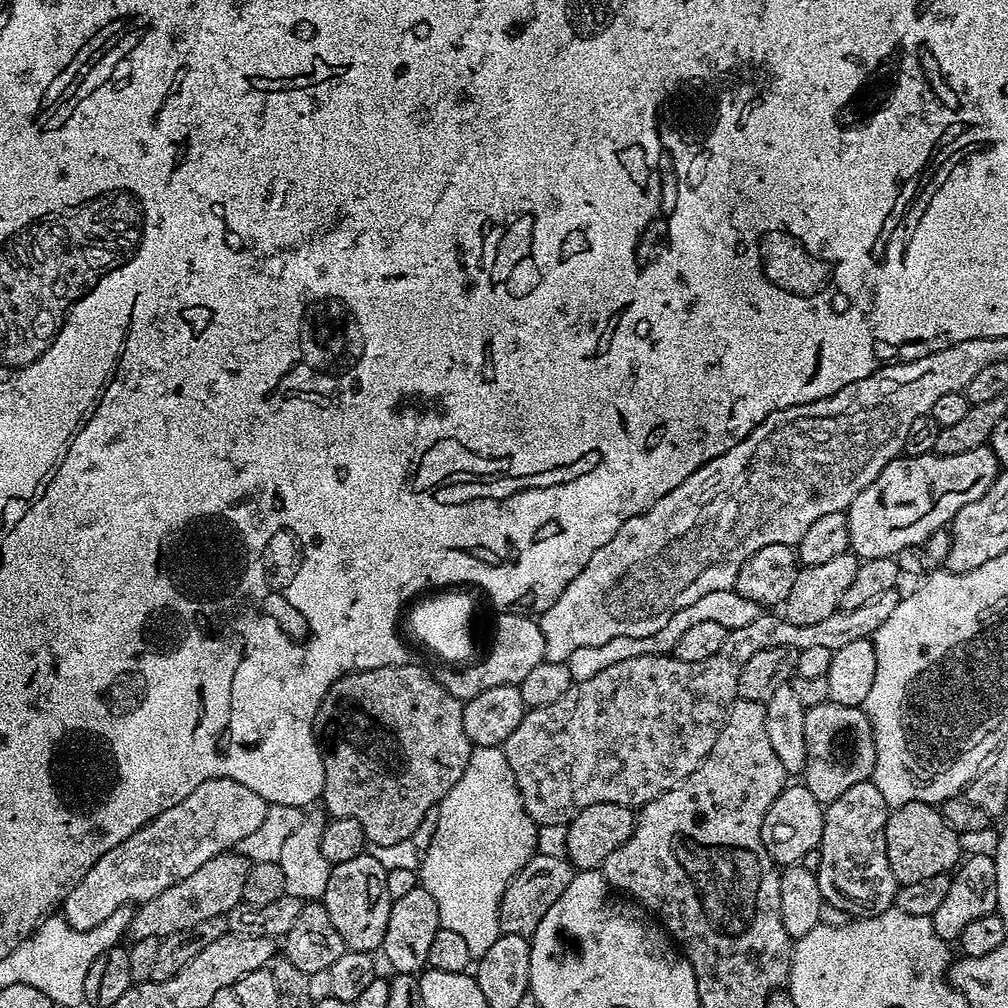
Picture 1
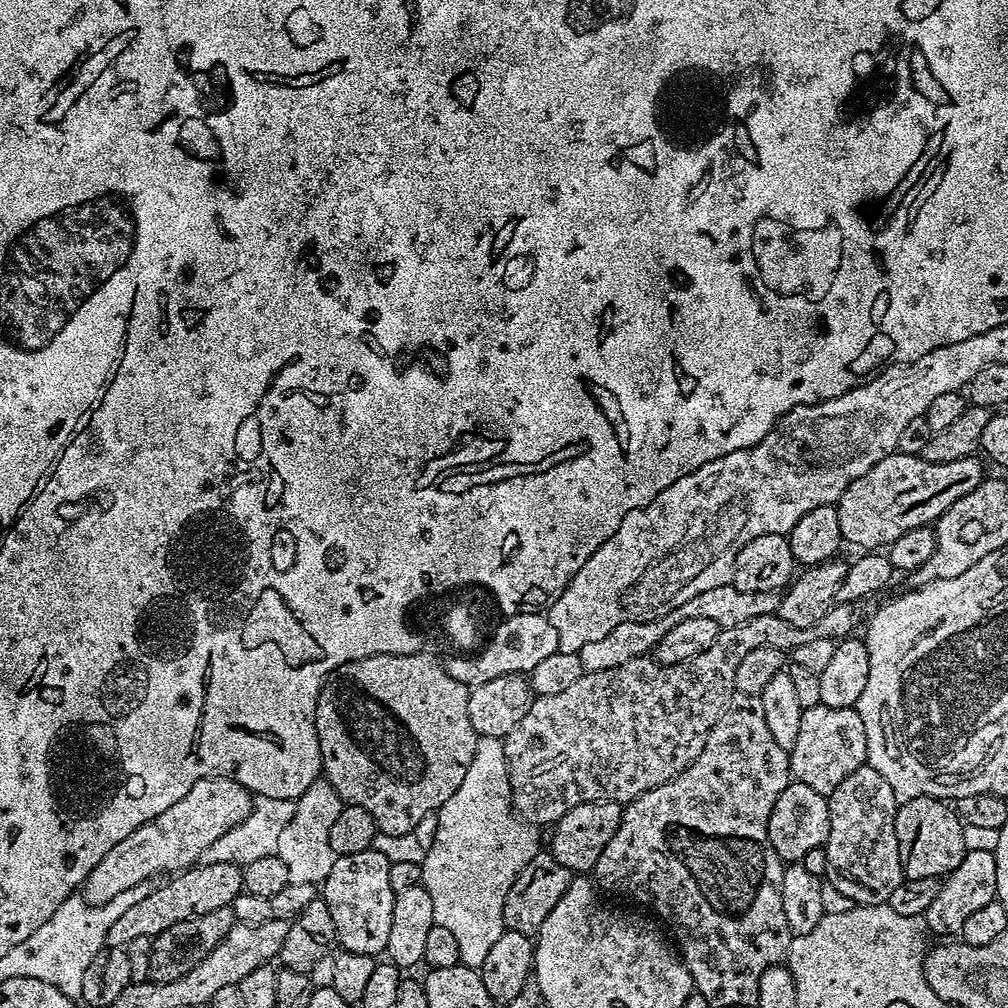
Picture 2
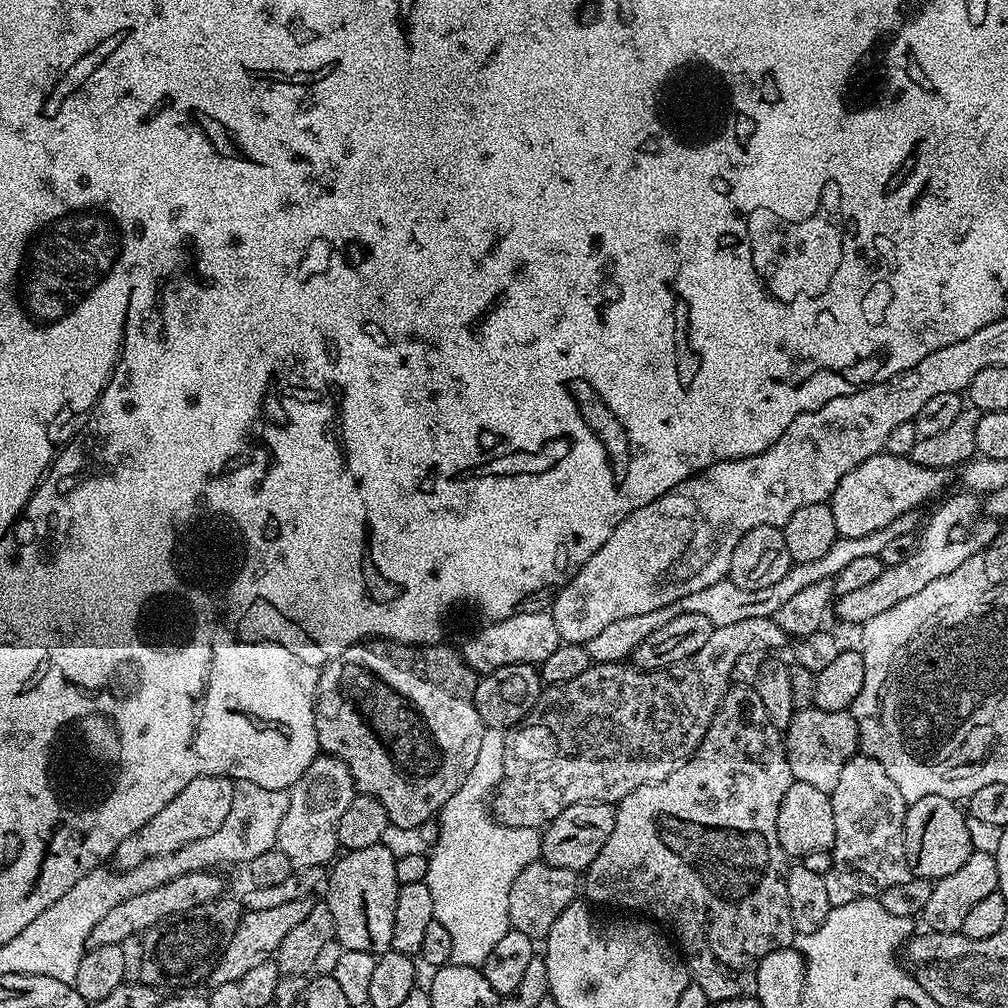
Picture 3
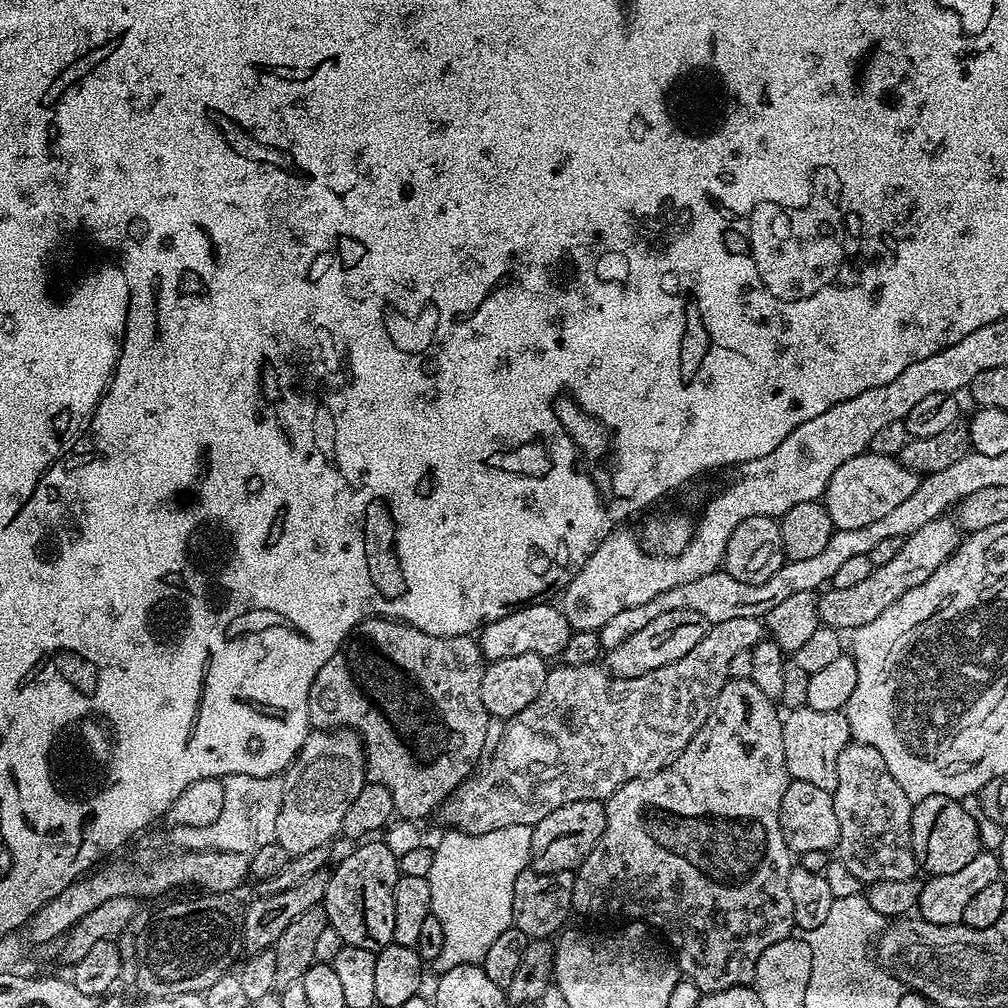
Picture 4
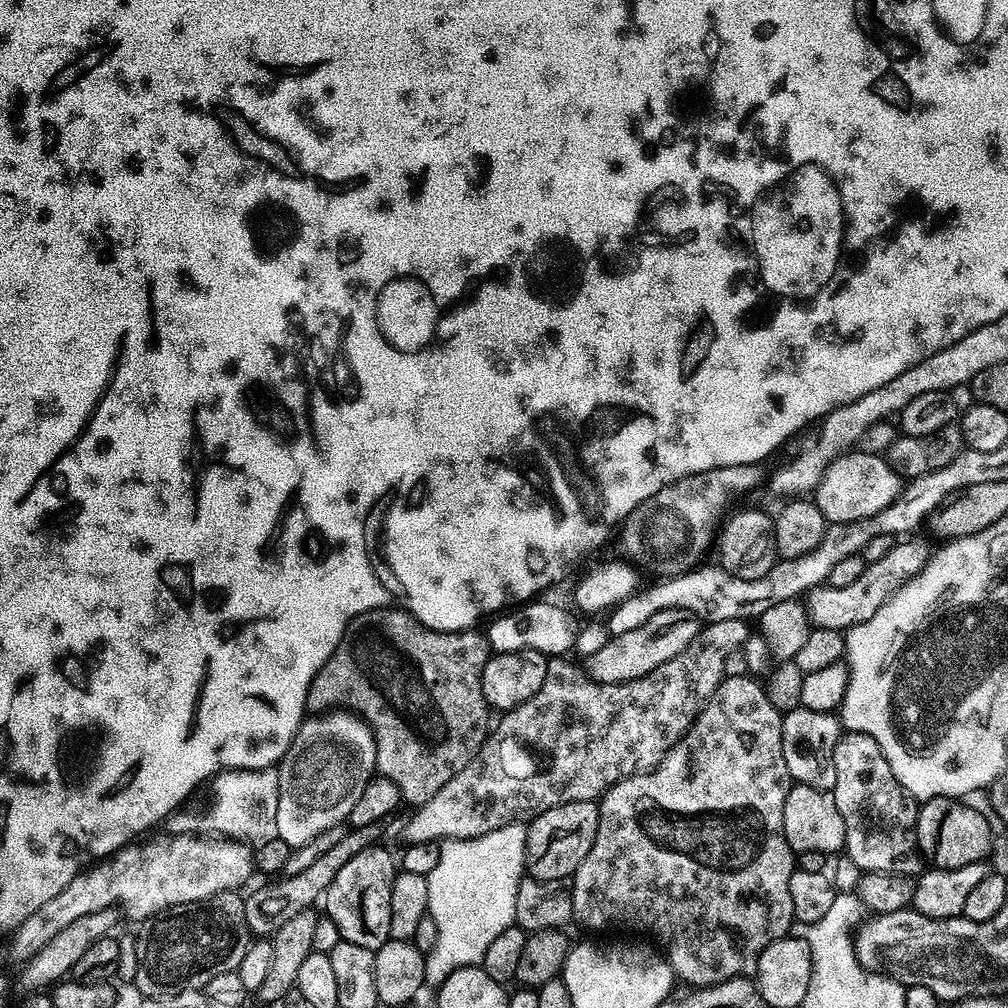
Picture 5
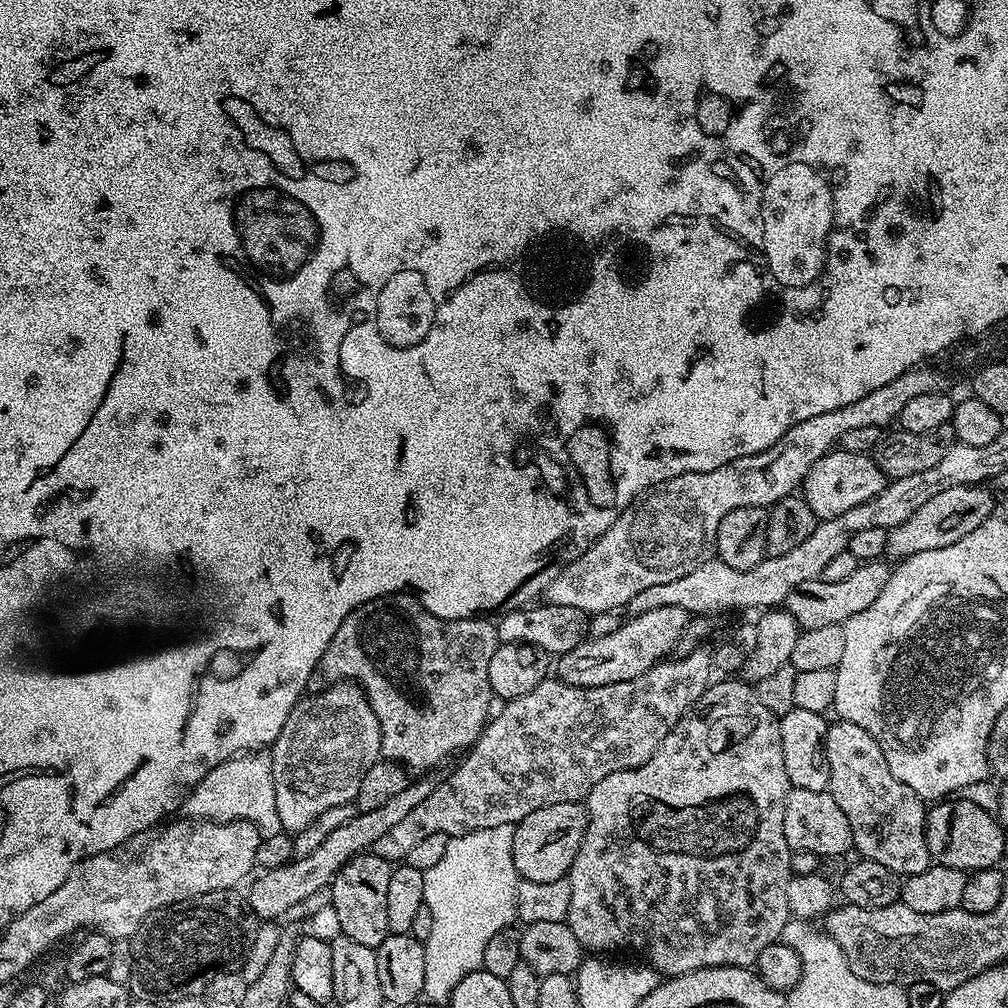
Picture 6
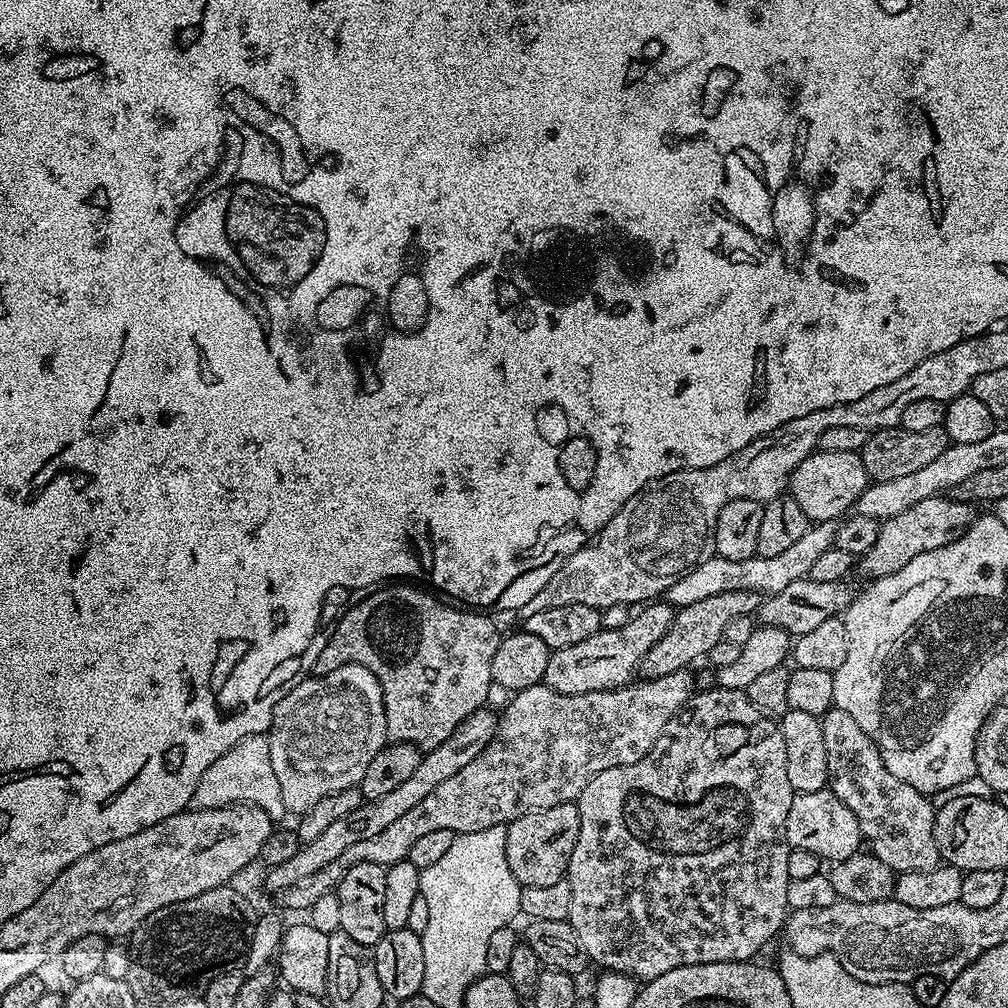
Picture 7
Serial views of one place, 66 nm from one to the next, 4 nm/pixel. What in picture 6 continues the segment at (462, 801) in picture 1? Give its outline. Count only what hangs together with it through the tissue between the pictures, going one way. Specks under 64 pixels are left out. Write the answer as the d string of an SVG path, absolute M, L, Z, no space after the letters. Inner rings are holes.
M507 824L453 836L446 854L424 873L424 906L430 908L433 919L433 929L424 942L425 1001L433 1000L436 1004L451 1001L454 986L466 974L481 971L486 942L513 923L518 879L514 866L515 833L515 827Z

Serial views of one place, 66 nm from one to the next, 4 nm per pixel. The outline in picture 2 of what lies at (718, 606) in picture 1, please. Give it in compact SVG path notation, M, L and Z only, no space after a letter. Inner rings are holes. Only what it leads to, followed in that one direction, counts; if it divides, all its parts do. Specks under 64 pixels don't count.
M733 584L714 586L714 590L705 590L702 594L694 594L690 602L682 602L682 606L670 608L663 616L655 620L639 620L638 622L622 622L622 626L614 626L610 634L597 638L595 642L586 642L578 653L585 672L610 670L622 666L622 662L639 660L645 654L651 653L663 638L678 622L686 622L686 618L710 618L721 628L733 628L742 622L750 622L750 618L758 618L762 614L776 612L780 606L780 596L776 592L747 592L738 590Z

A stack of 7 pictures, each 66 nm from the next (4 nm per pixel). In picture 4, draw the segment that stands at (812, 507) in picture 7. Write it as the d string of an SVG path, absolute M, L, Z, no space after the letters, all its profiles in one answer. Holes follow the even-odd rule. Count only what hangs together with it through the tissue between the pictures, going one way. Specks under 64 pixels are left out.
M869 450L861 456L850 458L850 462L842 462L842 466L830 474L822 503L830 514L833 529L858 530L858 526L870 526L870 522L886 518L890 510L896 509L906 502L906 498L910 498L910 494L914 494L920 482L921 477L902 466L899 459L879 456Z

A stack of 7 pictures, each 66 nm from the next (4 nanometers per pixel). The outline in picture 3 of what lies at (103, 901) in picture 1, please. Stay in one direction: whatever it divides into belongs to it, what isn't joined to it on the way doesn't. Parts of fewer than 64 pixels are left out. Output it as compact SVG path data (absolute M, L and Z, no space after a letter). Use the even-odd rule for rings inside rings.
M227 776L194 778L194 782L189 782L186 790L166 802L166 806L162 806L162 810L158 810L158 814L154 814L154 818L150 818L150 822L142 826L142 830L130 834L130 838L126 838L122 846L118 846L115 863L120 863L124 870L137 868L142 862L146 862L146 858L161 856L164 852L176 852L187 844L214 834L230 811L233 787L233 781Z

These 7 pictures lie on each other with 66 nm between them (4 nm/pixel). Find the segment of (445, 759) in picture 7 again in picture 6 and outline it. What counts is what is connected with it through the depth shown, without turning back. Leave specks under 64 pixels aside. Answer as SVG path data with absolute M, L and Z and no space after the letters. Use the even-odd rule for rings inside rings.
M432 778L417 779L420 780L417 784L416 781L408 783L406 790L401 790L395 798L390 798L390 802L378 806L378 810L357 811L356 816L350 818L350 822L346 822L346 826L338 826L338 830L334 830L334 834L329 834L326 837L326 842L322 842L322 846L318 846L318 850L306 854L306 858L293 859L292 863L278 866L269 872L261 871L260 877L257 875L247 885L249 888L248 892L246 891L248 907L256 915L257 921L279 921L281 919L279 916L286 915L288 908L296 908L303 900L318 895L324 887L327 889L335 881L336 875L350 861L371 850L374 842L378 842L378 838L382 838L394 825L404 820L406 814L410 814L410 810L414 810L414 806L418 806L418 802L430 798L430 794L436 789L437 781L428 779Z

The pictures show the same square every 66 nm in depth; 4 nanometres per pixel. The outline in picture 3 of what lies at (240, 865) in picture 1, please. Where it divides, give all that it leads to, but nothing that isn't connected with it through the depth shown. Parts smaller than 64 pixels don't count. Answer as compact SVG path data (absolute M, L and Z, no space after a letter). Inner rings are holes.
M205 870L199 872L187 872L171 879L162 886L155 887L143 894L132 895L125 902L120 902L109 910L104 917L94 926L90 932L88 943L91 947L98 945L120 944L128 937L142 934L161 921L177 916L185 915L199 905L215 900L223 893L221 880L214 872Z

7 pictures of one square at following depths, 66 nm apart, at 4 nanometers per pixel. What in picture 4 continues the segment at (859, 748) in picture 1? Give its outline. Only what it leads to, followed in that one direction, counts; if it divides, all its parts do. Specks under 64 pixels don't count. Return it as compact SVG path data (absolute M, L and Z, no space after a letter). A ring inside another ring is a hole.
M793 708L783 717L782 746L786 750L786 766L791 779L810 782L832 792L838 782L838 754L850 743L848 718L844 712Z

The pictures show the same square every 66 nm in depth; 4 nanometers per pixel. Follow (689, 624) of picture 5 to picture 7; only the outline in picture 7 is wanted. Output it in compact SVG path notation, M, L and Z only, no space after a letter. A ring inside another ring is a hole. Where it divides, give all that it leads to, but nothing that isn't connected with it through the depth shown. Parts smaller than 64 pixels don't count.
M648 602L633 615L630 622L626 622L626 626L618 626L618 630L601 628L583 642L550 651L543 683L558 690L558 694L590 694L623 688L637 673L646 650L650 650L650 646L654 646L654 642L658 642L666 630L670 630L673 615L673 605Z

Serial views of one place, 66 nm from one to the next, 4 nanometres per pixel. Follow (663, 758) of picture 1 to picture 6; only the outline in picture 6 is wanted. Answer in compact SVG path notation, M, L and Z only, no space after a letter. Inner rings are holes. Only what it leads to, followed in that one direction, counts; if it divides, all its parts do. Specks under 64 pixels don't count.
M701 646L693 652L685 652L675 658L665 658L655 664L646 674L630 678L630 682L614 682L610 686L570 686L558 678L538 682L530 694L507 701L498 718L489 719L484 731L471 748L467 749L464 761L404 820L399 821L378 842L371 851L389 862L407 861L410 850L429 834L446 834L449 838L461 836L474 830L490 830L490 826L513 826L519 824L526 814L542 810L542 806L554 806L558 802L580 802L588 791L606 774L630 770L642 766L658 750L662 738L692 705L702 698L702 694L713 683L714 669L712 654Z

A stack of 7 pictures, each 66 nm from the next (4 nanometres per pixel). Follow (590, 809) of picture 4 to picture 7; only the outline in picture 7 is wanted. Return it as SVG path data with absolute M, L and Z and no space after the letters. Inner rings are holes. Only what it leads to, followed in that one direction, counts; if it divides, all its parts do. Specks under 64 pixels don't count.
M574 802L519 816L507 825L506 862L510 862L510 874L521 886L550 886L565 879L574 842L578 842L579 825L578 806Z

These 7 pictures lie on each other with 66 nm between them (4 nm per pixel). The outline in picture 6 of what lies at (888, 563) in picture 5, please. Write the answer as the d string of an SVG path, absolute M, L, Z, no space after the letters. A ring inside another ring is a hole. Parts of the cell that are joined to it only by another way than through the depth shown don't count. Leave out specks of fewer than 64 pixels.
M883 559L870 560L861 563L850 574L850 578L845 578L843 582L826 582L819 578L810 582L802 582L783 602L783 611L788 612L800 624L801 629L813 628L814 626L834 626L835 624L845 624L854 614L862 614L878 594L886 586L890 575L889 565L884 565Z

